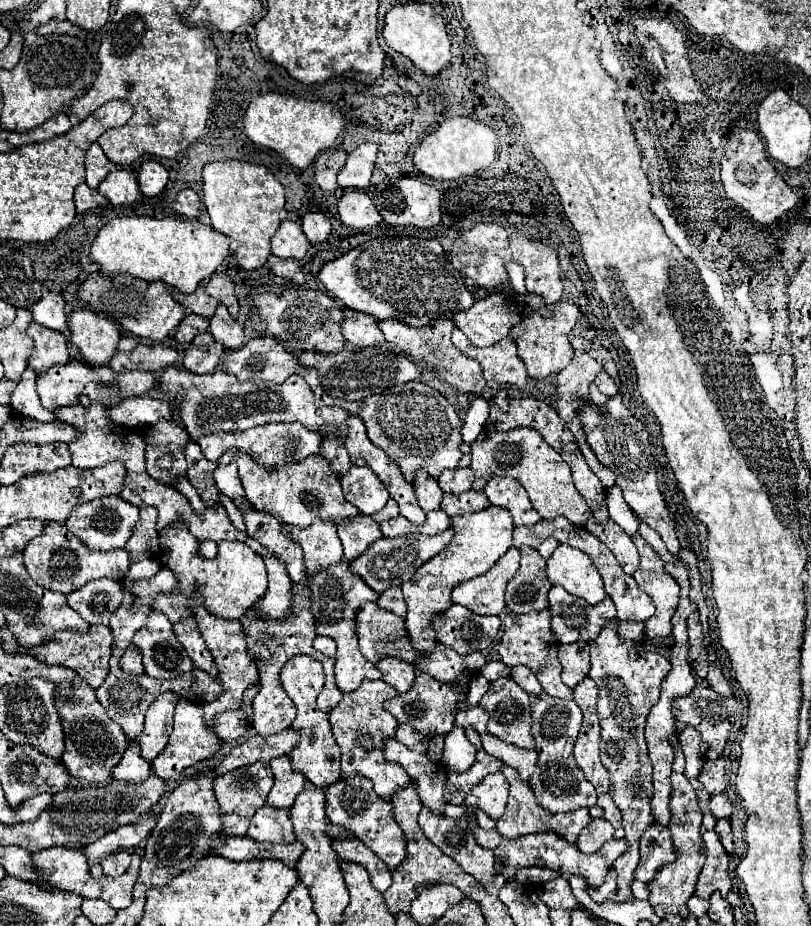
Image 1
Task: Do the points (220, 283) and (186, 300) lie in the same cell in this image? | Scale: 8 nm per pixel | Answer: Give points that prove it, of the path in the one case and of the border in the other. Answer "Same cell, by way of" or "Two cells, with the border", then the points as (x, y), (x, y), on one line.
Two cells, with the border (206, 281), (207, 294), (209, 296), (213, 296), (213, 298), (217, 298), (220, 304)

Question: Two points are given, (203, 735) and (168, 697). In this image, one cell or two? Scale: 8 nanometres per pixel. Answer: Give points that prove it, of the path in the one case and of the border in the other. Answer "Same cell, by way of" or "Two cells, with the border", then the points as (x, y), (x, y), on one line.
Two cells, with the border (151, 763), (168, 744), (169, 736), (171, 736), (174, 726), (175, 706), (182, 697)

